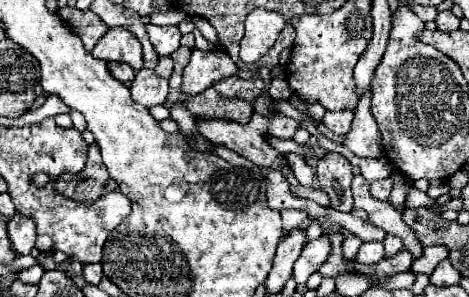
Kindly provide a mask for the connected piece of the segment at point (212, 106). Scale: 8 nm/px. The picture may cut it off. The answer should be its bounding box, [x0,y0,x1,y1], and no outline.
[184,87,254,125]

